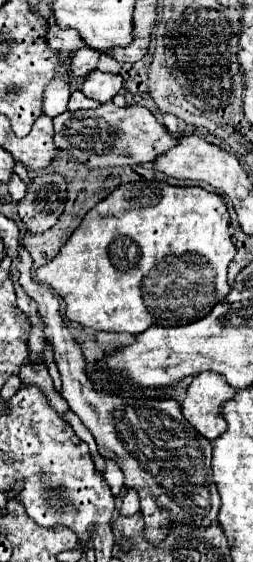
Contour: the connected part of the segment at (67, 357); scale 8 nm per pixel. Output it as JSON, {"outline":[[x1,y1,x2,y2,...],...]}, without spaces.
{"outline":[[19,247,19,283,39,305,39,313,45,321,45,339,53,343,55,361,63,379,61,395,95,437,99,455,115,459,125,473,125,485,137,489,141,497,141,513,145,515,147,539,153,543,165,539,169,521,199,523,203,527,207,523,215,523,221,499,211,473,211,441,189,425,175,399,135,399,121,395,105,397,95,391,85,373,81,349,59,315,59,301,43,283,35,283,29,271,31,255]]}

